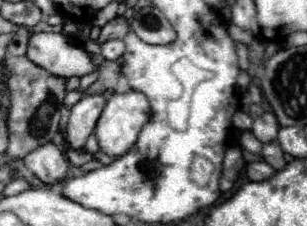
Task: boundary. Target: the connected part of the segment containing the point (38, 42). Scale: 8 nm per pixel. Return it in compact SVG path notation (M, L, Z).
M32 33L28 41L28 59L56 77L84 77L96 67L82 41L62 33Z

